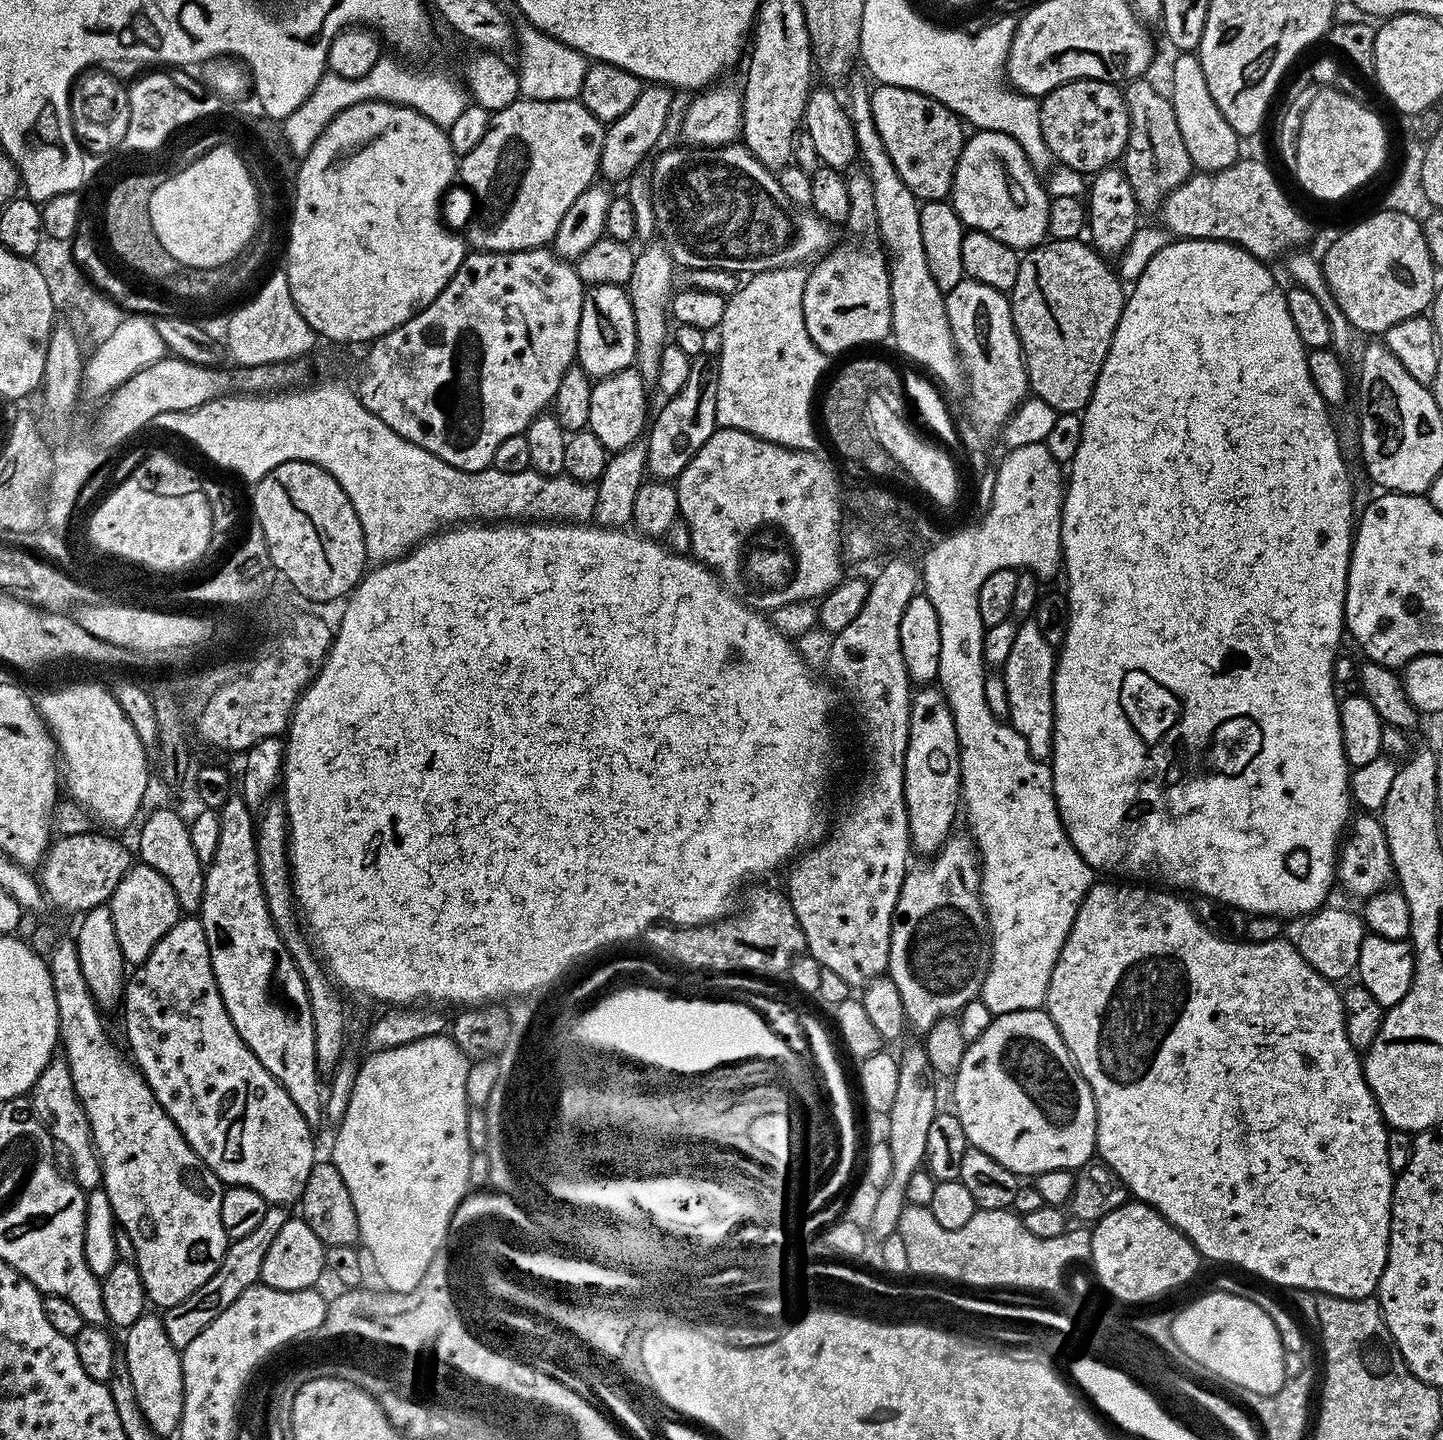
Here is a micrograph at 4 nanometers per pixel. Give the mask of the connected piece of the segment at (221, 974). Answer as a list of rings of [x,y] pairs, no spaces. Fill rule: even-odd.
[[[229,795],[224,805],[218,809],[220,816],[220,833],[215,833],[216,853],[204,873],[204,897],[200,903],[198,918],[206,930],[206,946],[210,946],[210,966],[214,970],[214,978],[218,982],[218,990],[222,994],[222,1002],[226,1006],[226,1014],[230,1014],[230,1022],[234,1022],[234,1030],[250,1046],[254,1058],[270,1070],[270,1074],[290,1094],[290,1102],[302,1110],[306,1122],[319,1125],[325,1115],[326,1100],[320,1096],[320,1072],[316,1063],[314,1050],[314,1022],[310,1014],[308,991],[304,979],[296,969],[292,956],[286,950],[278,930],[272,925],[270,910],[264,901],[264,891],[260,881],[258,866],[258,850],[256,849],[256,829],[254,827],[253,809],[246,806],[243,796]]]

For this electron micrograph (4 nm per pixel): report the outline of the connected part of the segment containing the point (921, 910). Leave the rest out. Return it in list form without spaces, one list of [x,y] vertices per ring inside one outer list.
[[[949,835],[944,841],[943,848],[935,853],[933,862],[929,868],[913,867],[911,871],[905,875],[904,885],[900,891],[900,897],[896,903],[896,912],[892,915],[892,933],[890,934],[890,954],[888,955],[888,971],[886,973],[888,979],[894,982],[894,986],[898,986],[898,994],[902,998],[902,1006],[904,1013],[911,1027],[916,1027],[920,1034],[929,1032],[934,1026],[934,1022],[938,1022],[943,1016],[956,1016],[961,1008],[966,1006],[966,1002],[977,999],[979,997],[984,979],[988,973],[988,967],[992,961],[992,932],[988,928],[988,916],[984,912],[984,903],[980,900],[980,866],[978,863],[978,853],[974,847],[973,841],[967,835],[956,836]]]

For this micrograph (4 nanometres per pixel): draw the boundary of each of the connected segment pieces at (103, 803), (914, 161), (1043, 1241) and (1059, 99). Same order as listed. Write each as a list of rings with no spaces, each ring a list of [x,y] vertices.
[[[84,680],[64,684],[61,688],[50,689],[38,700],[38,711],[56,741],[62,761],[62,780],[68,783],[67,795],[87,808],[99,823],[101,820],[122,828],[138,812],[140,814],[142,796],[150,777],[149,753],[111,691],[105,685],[103,688]]]
[[[881,84],[871,89],[870,95],[878,138],[882,138],[882,146],[886,146],[890,162],[894,162],[894,170],[902,174],[902,182],[910,186],[921,202],[948,200],[966,139],[960,117],[942,102],[902,86]]]
[[[908,1204],[902,1210],[898,1233],[906,1244],[911,1271],[921,1277],[927,1272],[944,1272],[944,1276],[990,1282],[993,1290],[998,1282],[1032,1284],[1037,1293],[1048,1294],[1048,1284],[1056,1284],[1056,1272],[1060,1272],[1060,1264],[1064,1264],[1064,1260],[1073,1260],[1076,1256],[1084,1256],[1084,1252],[1092,1252],[1091,1231],[1084,1226],[1076,1227],[1058,1238],[1034,1238],[1017,1213],[999,1208],[977,1210],[962,1230],[945,1230],[943,1226],[938,1226],[928,1207]]]
[[[1071,80],[1043,96],[1040,100],[1042,138],[1046,138],[1046,146],[1056,164],[1065,164],[1083,174],[1095,174],[1113,167],[1123,157],[1134,120],[1125,93],[1116,88],[1119,87],[1110,80]]]

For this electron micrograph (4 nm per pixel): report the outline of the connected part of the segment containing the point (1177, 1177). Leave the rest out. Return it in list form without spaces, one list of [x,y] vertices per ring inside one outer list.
[[[1112,882],[1116,884],[1093,883],[1090,891],[1084,895],[1082,906],[1074,918],[1074,926],[1062,946],[1062,954],[1058,954],[1058,962],[1050,974],[1050,986],[1048,987],[1048,999],[1046,1011],[1048,1017],[1058,1026],[1062,1038],[1066,1042],[1068,1051],[1072,1054],[1072,1060],[1076,1063],[1076,1069],[1086,1078],[1086,1082],[1092,1091],[1092,1097],[1096,1103],[1096,1152],[1099,1159],[1107,1164],[1108,1168],[1123,1181],[1129,1193],[1141,1204],[1151,1204],[1175,1226],[1188,1241],[1193,1244],[1205,1261],[1217,1260],[1220,1264],[1237,1264],[1272,1284],[1281,1284],[1284,1288],[1309,1288],[1312,1294],[1326,1296],[1344,1296],[1347,1300],[1363,1301],[1377,1291],[1380,1287],[1382,1270],[1386,1266],[1388,1257],[1388,1239],[1390,1238],[1390,1214],[1392,1213],[1392,1186],[1394,1173],[1390,1170],[1390,1162],[1386,1158],[1386,1142],[1389,1129],[1380,1114],[1380,1108],[1376,1105],[1374,1094],[1364,1077],[1364,1065],[1361,1053],[1350,1042],[1348,1037],[1348,1022],[1344,1010],[1344,998],[1339,988],[1333,981],[1326,979],[1318,970],[1314,970],[1302,958],[1302,954],[1296,949],[1295,943],[1286,942],[1287,939],[1271,940],[1261,944],[1245,942],[1240,938],[1229,938],[1227,935],[1215,936],[1202,921],[1196,917],[1196,912],[1183,900],[1183,895],[1173,894],[1168,890],[1152,888],[1135,888],[1132,882]]]

